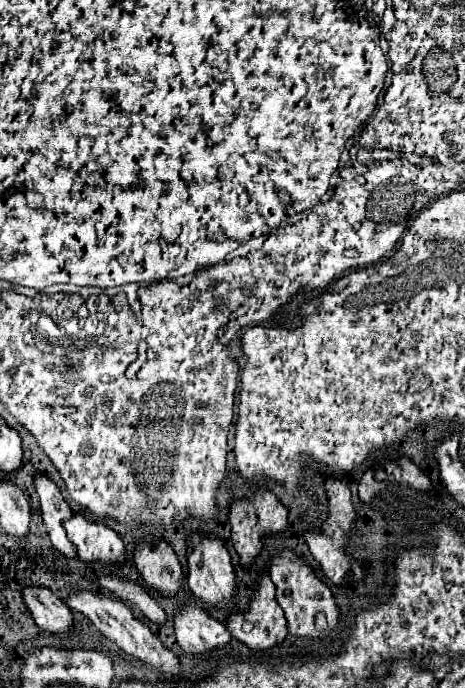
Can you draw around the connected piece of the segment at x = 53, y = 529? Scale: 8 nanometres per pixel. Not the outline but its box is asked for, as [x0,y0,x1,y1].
[33,474,77,556]

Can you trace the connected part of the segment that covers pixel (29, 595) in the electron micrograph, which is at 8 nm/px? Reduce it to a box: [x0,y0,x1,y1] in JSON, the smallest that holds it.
[21,586,73,634]

